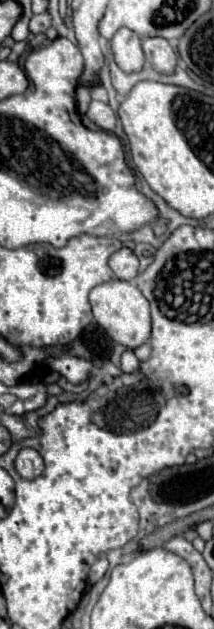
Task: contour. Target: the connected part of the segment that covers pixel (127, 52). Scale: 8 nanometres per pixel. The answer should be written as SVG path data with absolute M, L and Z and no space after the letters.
M120 28L114 34L114 38L112 38L112 52L114 52L116 64L124 72L138 72L138 70L142 70L142 66L144 66L144 52L142 52L140 38L132 30Z

